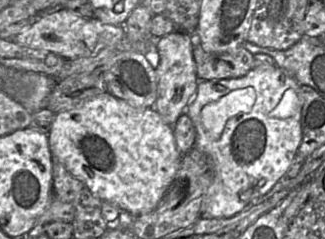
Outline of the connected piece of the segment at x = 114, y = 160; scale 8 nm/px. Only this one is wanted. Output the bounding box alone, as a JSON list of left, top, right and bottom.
[48,91,183,216]

